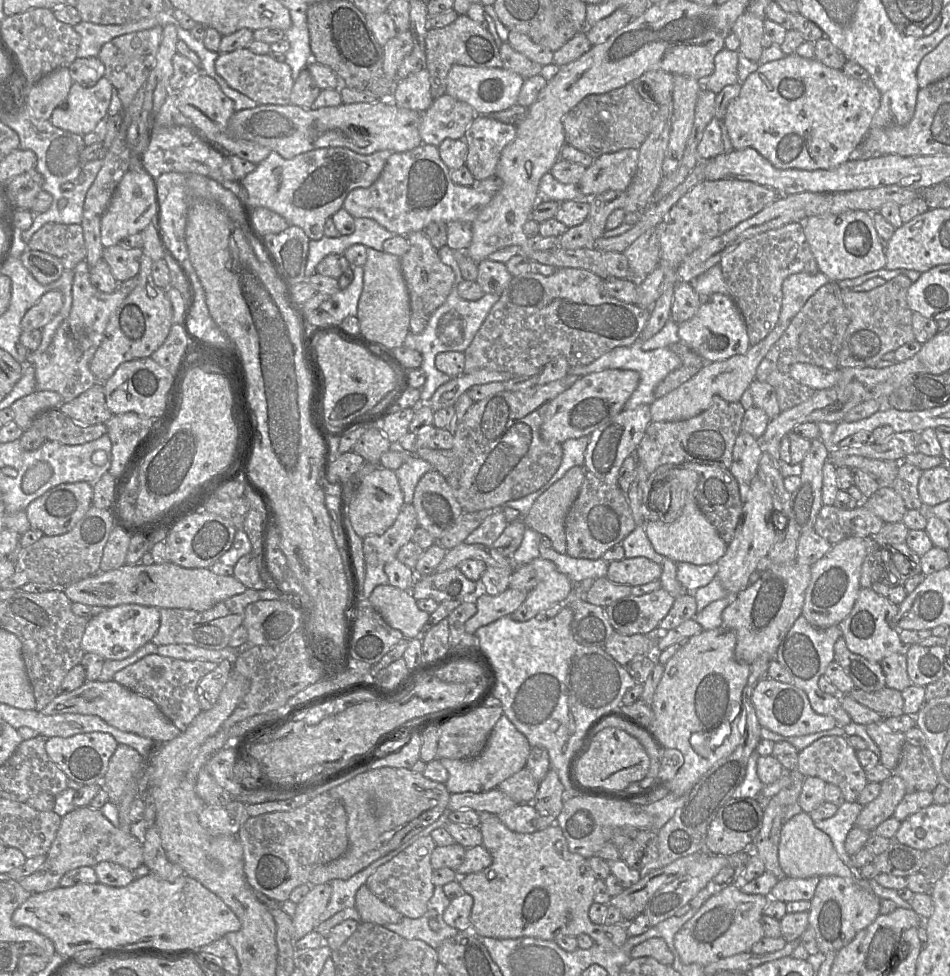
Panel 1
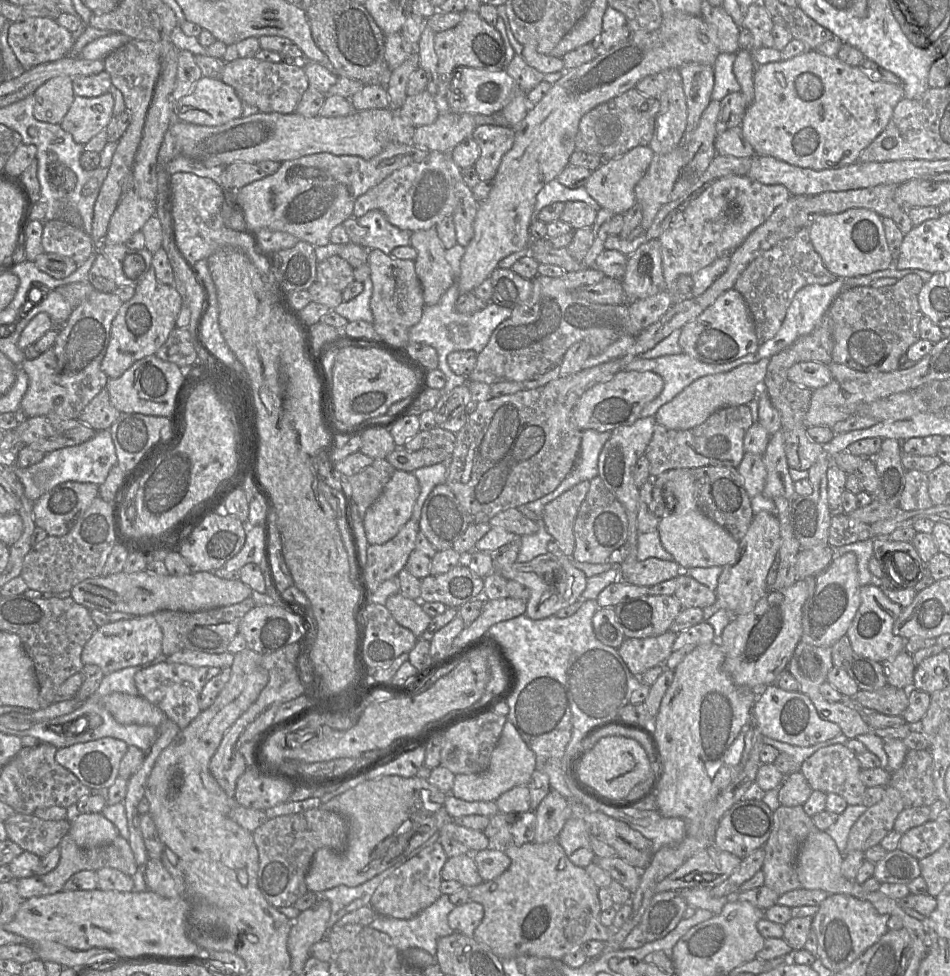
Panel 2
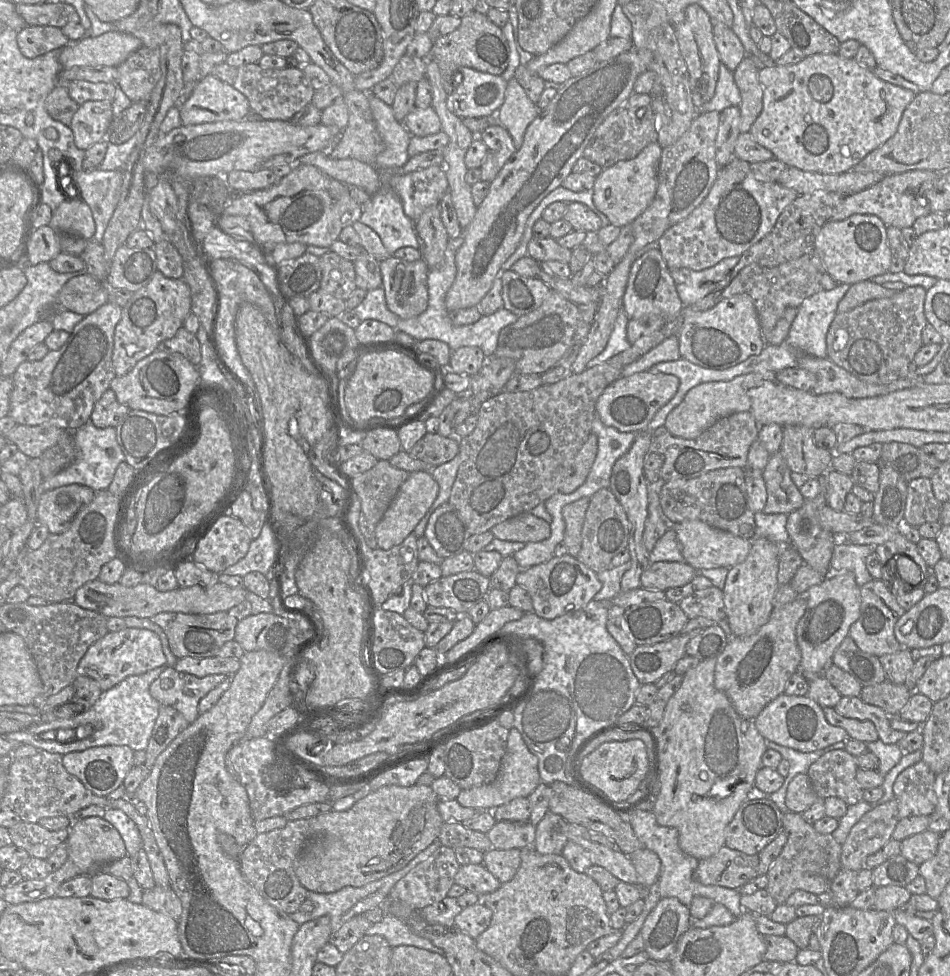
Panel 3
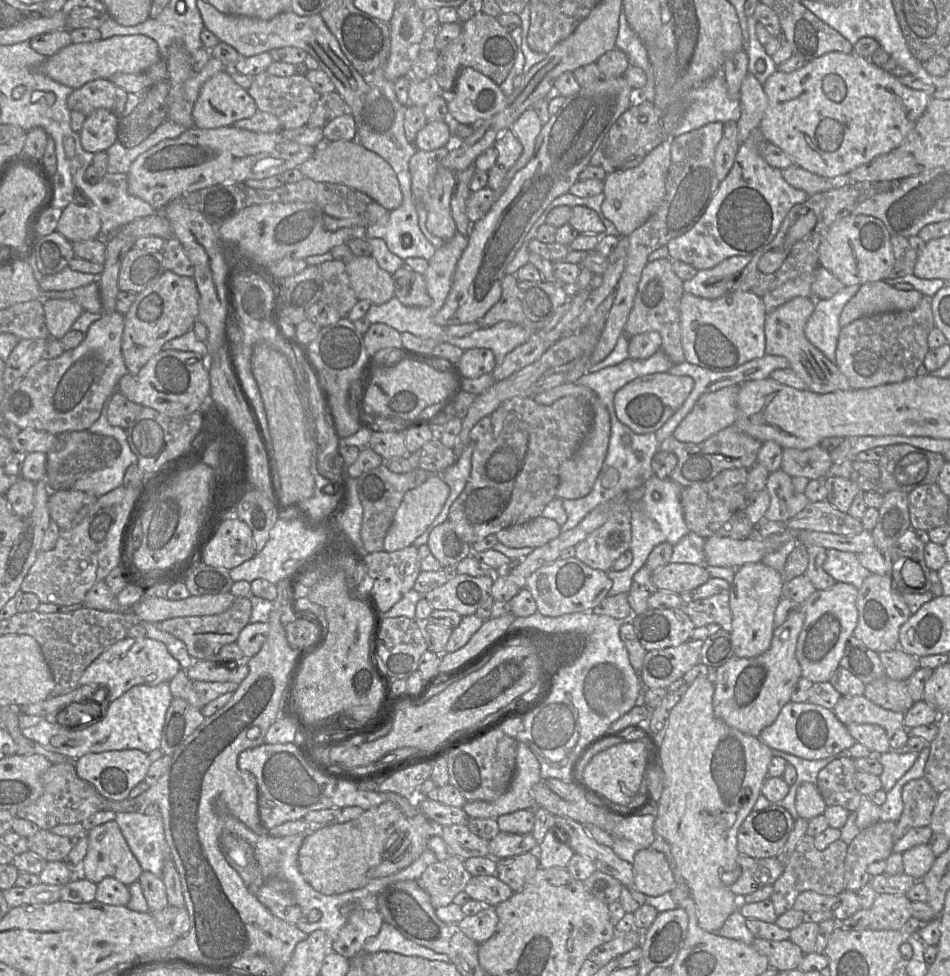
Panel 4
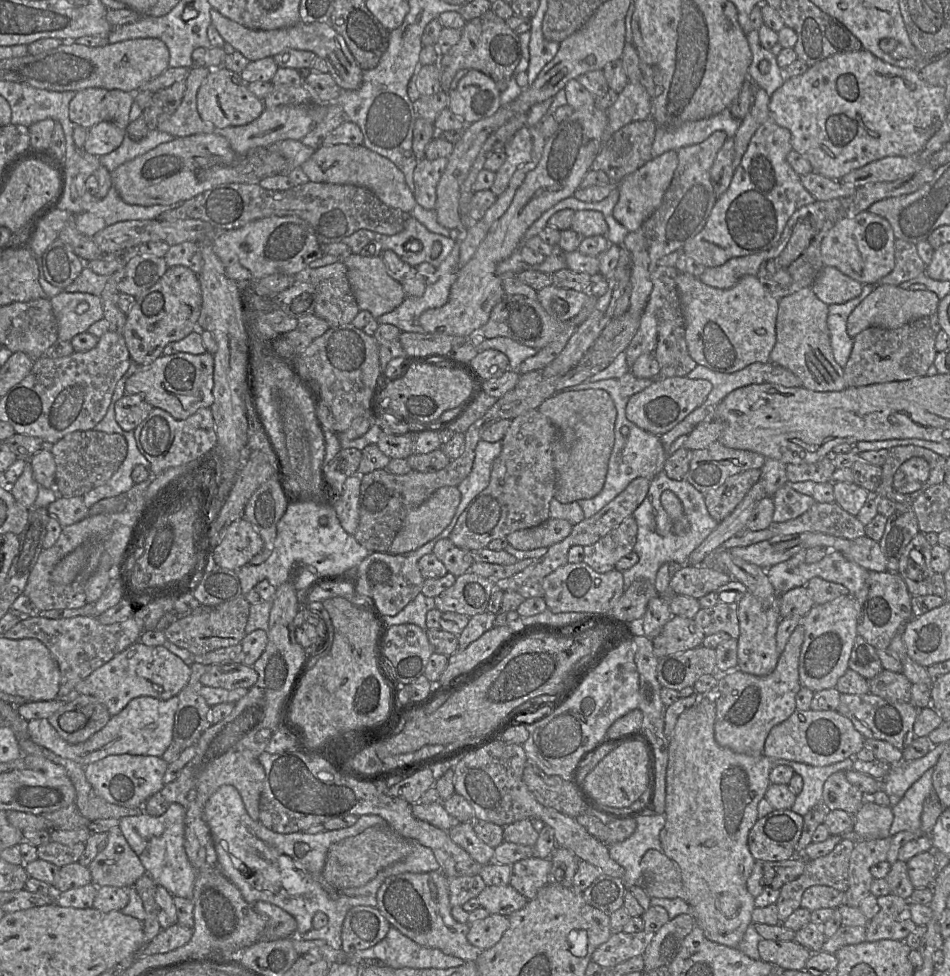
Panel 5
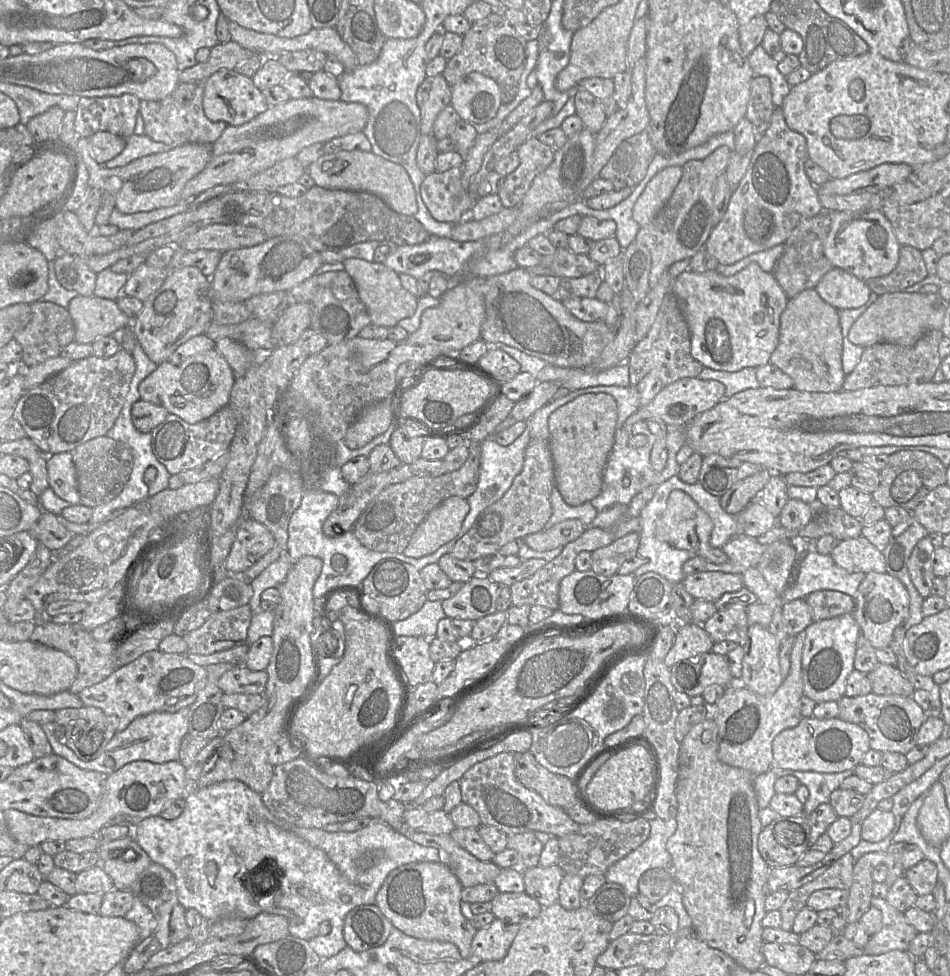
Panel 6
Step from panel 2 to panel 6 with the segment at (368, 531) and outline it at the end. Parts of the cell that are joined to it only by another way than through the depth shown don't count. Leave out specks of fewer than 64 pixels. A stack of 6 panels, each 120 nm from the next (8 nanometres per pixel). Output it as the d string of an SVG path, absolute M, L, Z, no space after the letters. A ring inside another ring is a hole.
M452 496L435 507L417 527L404 554L421 558L455 538L470 511L467 499Z

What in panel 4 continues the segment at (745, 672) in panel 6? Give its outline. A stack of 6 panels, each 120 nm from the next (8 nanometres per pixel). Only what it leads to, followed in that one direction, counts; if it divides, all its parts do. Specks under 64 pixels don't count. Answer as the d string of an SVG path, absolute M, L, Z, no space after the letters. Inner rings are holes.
M762 562L748 563L735 570L729 589L729 604L732 613L734 655L749 658L769 649L774 633L774 616L783 591L783 577L775 569Z

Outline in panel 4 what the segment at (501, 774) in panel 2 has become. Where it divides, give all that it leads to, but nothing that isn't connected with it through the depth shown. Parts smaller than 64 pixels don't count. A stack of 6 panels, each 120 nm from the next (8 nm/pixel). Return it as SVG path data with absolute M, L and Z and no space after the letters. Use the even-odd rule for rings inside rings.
M519 741L517 745L516 768L508 790L494 801L467 801L463 806L469 818L494 818L521 809L534 808L534 786L541 780L540 763L529 746Z

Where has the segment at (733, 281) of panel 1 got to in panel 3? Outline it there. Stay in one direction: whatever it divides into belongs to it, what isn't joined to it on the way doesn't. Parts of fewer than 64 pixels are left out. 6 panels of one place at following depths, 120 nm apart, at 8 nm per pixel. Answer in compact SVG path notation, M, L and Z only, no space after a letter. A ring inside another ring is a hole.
M815 248L797 259L766 270L748 291L757 312L762 339L765 341L787 308L797 308L807 297L820 291L831 290L837 284L824 268Z

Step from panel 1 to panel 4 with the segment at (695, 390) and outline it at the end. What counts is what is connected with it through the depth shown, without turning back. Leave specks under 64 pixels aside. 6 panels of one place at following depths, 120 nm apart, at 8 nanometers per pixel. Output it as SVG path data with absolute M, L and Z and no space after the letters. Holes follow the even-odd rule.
M728 386L701 395L673 432L673 437L680 442L698 444L734 425L739 386Z

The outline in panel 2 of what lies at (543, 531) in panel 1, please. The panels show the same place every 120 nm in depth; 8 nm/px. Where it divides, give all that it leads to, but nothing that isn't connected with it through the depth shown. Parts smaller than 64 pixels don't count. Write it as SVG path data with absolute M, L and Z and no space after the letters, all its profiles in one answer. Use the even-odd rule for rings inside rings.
M582 481L545 505L541 519L547 532L558 543L559 550L572 557L575 548L574 521L586 497L590 482Z

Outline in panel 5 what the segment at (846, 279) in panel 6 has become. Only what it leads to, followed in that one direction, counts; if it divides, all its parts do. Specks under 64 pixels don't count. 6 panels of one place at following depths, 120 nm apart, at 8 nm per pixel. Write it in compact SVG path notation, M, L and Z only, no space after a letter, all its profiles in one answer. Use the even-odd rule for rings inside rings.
M824 266L811 288L814 294L827 305L843 304L862 292L862 284L840 270Z

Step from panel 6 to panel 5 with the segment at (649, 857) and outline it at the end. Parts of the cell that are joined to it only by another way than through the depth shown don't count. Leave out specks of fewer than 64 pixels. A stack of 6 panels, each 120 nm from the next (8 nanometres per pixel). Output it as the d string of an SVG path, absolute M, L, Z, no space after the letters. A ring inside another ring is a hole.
M665 814L641 815L636 819L635 832L626 840L609 847L610 857L625 869L623 878L626 888L642 884L640 866L643 855L650 849L662 851L660 832L666 823Z

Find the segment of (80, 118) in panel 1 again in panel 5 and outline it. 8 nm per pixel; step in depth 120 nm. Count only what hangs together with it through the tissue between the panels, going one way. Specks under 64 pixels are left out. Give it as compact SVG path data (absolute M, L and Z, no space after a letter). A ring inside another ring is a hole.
M100 122L88 129L84 150L97 157L116 150L126 135L122 129L111 122Z

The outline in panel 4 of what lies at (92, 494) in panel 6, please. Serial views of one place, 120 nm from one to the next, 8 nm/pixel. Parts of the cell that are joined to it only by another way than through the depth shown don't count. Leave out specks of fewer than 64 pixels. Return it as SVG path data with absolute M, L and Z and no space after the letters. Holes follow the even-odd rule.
M89 430L63 432L56 436L46 461L46 482L55 490L71 490L74 483L94 471L108 467L121 451L118 441L111 436L91 433Z

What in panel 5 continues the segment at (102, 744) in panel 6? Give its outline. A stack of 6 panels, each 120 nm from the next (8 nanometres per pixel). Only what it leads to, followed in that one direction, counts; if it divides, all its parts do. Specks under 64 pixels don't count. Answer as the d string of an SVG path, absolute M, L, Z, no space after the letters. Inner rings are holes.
M79 694L75 700L63 705L47 720L58 731L58 734L69 744L79 744L88 740L93 734L101 730L110 720L111 715L107 707L91 695ZM79 710L88 717L87 724L72 733L65 732L59 725L59 718L67 711Z

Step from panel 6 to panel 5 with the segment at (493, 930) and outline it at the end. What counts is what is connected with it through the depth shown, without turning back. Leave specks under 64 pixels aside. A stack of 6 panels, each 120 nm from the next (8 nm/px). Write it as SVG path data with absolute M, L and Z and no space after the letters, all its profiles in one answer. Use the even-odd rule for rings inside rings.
M490 914L486 918L470 924L467 939L473 946L484 951L495 946L509 926L509 917Z

